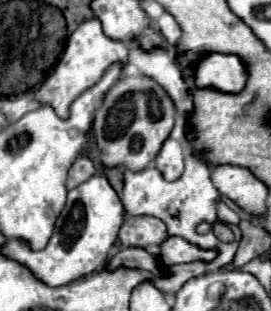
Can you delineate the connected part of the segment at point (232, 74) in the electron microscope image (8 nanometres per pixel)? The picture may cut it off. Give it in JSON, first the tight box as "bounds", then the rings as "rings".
{"bounds":[194,54,246,92],"rings":[[[208,54],[194,66],[194,84],[198,88],[216,88],[220,92],[240,92],[246,84],[246,66],[238,56]]]}

